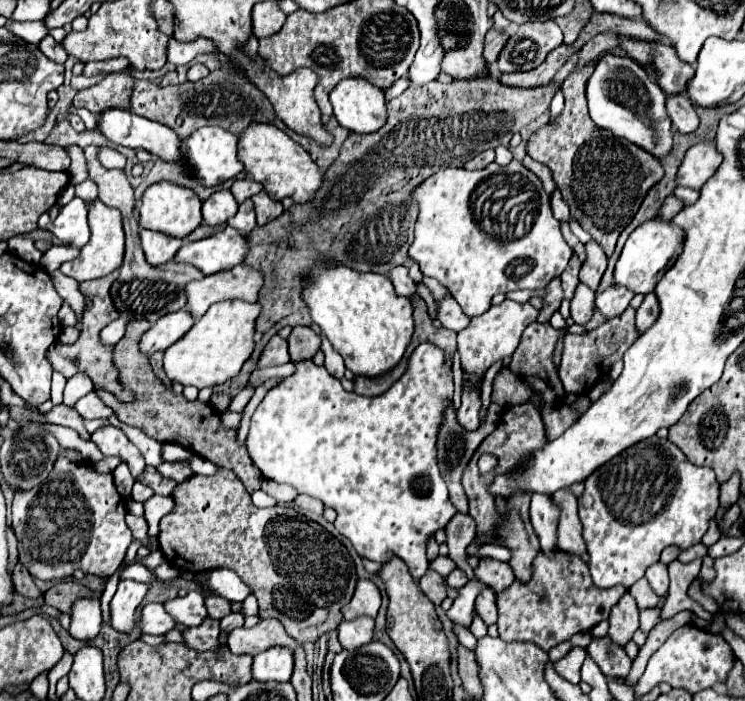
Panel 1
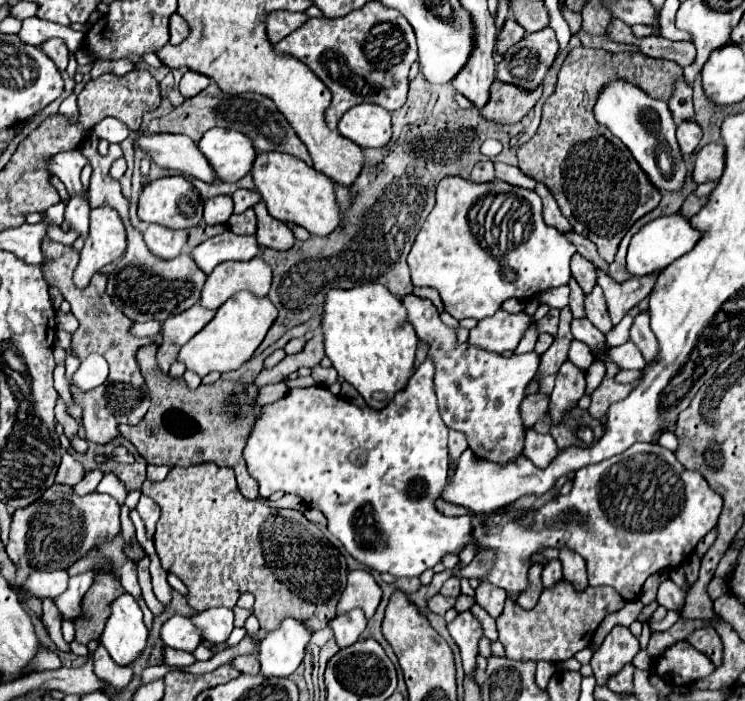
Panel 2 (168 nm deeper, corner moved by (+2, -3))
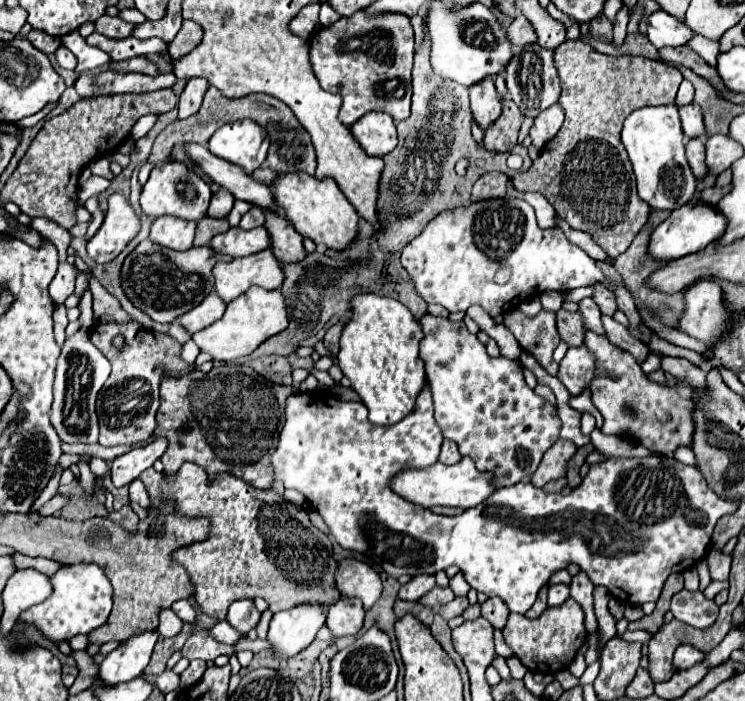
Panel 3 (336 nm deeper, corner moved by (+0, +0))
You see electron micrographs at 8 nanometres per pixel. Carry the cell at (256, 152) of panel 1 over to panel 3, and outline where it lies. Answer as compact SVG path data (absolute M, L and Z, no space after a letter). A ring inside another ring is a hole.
M293 173L287 177L279 175L271 191L279 209L285 211L295 231L299 231L303 237L309 237L317 245L321 243L327 249L345 251L359 235L359 215L355 213L355 207L347 201L347 197L341 193L341 189L335 185L335 181L319 181L315 177L307 177L307 173Z

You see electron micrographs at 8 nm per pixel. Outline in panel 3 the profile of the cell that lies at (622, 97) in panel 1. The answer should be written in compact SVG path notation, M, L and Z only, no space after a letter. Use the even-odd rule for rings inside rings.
M675 105L643 107L639 111L633 111L625 119L621 139L633 165L637 193L653 211L675 211L693 199L697 179L693 177L685 159L685 137ZM675 187L677 195L673 193Z

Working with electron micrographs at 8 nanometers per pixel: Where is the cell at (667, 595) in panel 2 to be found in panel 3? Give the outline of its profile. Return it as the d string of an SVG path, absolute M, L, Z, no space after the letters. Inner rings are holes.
M681 591L673 597L671 601L671 613L675 619L697 627L697 629L707 629L717 621L719 607L715 601L709 601L701 591Z

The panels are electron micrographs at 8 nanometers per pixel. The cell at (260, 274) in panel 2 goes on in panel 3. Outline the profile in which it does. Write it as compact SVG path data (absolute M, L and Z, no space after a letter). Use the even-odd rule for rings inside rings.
M271 249L235 259L231 263L217 263L213 275L215 291L227 299L227 303L243 295L253 285L263 289L279 289L285 279L281 263L275 259Z

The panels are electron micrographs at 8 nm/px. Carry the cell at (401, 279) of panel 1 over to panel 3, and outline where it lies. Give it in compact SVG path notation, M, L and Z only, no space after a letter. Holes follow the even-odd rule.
M427 313L419 323L425 335L421 341L421 357L425 361L427 383L431 387L435 405L435 421L443 437L455 441L459 453L463 457L471 457L481 473L491 473L491 483L497 489L517 485L519 481L529 481L539 467L543 453L559 439L561 421L555 407L527 387L519 363L505 357L489 357L477 335L469 333L463 321L451 323L449 319Z

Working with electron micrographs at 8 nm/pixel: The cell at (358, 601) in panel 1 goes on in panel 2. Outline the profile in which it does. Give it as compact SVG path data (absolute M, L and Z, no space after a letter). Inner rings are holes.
M353 570L349 574L345 592L337 604L339 614L347 614L353 608L361 608L367 618L371 618L379 606L381 600L381 588L373 580L373 576L367 570Z

